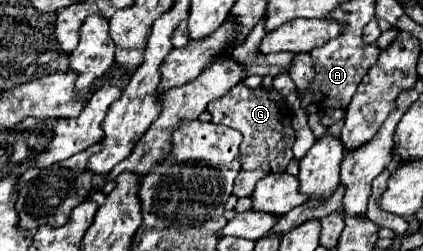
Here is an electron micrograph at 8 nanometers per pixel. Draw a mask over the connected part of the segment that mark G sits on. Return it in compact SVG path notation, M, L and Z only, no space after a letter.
M238 83L226 97L220 97L218 101L212 101L208 105L208 111L212 113L212 121L238 129L244 135L244 141L240 145L240 173L234 183L234 195L248 197L254 193L254 185L272 173L286 171L288 161L292 159L292 145L294 145L294 129L290 125L292 113L286 107L286 101L280 93L266 91L264 87L250 89L244 83Z

